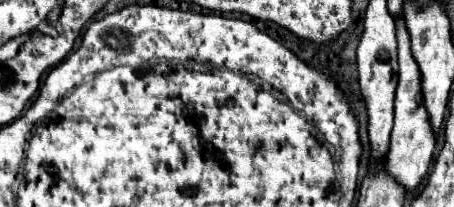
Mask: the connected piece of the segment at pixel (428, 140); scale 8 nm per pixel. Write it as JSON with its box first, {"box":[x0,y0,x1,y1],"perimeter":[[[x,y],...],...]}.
{"box":[387,16,435,190],"perimeter":[[[395,16],[395,24],[399,40],[399,86],[395,96],[395,126],[391,132],[391,146],[387,152],[387,170],[407,190],[413,190],[419,186],[419,182],[425,178],[429,170],[435,150],[435,132],[431,128],[431,120],[421,98],[421,70],[417,68],[417,62],[413,62],[413,54],[409,48],[411,38],[403,16]]]}

